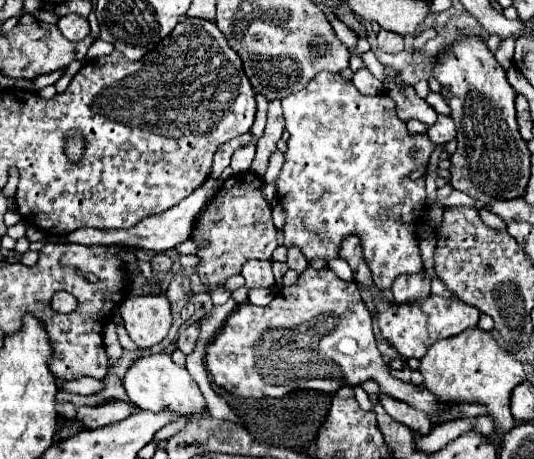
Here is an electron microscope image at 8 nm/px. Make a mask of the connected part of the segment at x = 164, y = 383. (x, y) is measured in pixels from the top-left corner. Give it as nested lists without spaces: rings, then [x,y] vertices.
[[[155,353],[155,355],[145,355],[135,359],[129,365],[127,373],[123,375],[123,387],[127,391],[129,401],[147,411],[171,409],[171,411],[179,411],[181,415],[207,411],[207,403],[201,395],[199,385],[189,377],[187,369],[175,365],[167,353]]]

